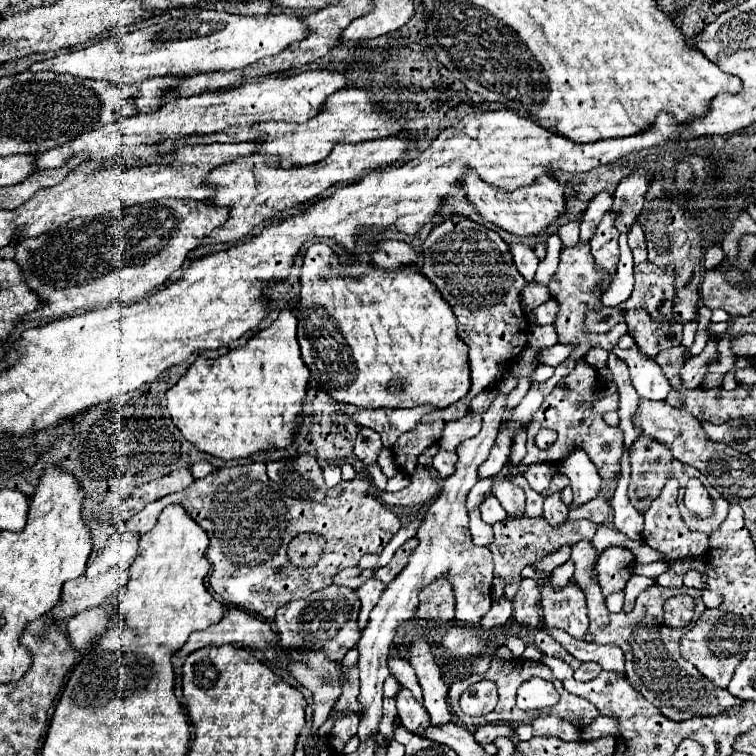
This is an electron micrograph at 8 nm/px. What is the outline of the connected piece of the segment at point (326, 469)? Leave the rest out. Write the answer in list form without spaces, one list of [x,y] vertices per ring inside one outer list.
[[[326,463],[322,467],[322,473],[324,473],[324,479],[326,479],[328,487],[334,487],[340,481],[340,467],[334,465],[334,463]]]

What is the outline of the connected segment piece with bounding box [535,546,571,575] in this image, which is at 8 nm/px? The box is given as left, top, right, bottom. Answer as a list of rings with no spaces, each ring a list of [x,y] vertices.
[[[563,546],[557,552],[543,557],[538,563],[536,562],[535,571],[542,571],[542,573],[550,575],[555,568],[568,561],[570,556],[571,548],[569,546]]]

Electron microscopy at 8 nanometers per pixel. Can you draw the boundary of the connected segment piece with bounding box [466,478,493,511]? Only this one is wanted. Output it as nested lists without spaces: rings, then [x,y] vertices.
[[[492,478],[480,479],[478,485],[474,485],[474,487],[470,489],[470,495],[468,495],[468,499],[466,499],[468,511],[474,511],[476,507],[480,507],[480,503],[484,501],[484,497],[490,493],[490,485],[492,484]]]

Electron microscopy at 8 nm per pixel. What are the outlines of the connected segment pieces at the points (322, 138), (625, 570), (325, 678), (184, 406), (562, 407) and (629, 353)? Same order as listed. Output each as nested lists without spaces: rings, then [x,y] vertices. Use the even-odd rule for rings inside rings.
[[[346,87],[346,89],[332,93],[332,97],[328,97],[328,101],[320,109],[320,113],[302,125],[268,121],[268,123],[254,125],[254,129],[242,129],[236,135],[222,131],[218,135],[218,141],[220,143],[260,141],[258,155],[278,157],[278,163],[282,169],[294,169],[300,165],[312,165],[312,163],[326,159],[336,143],[360,143],[360,141],[368,141],[368,139],[390,137],[390,135],[396,135],[400,129],[404,129],[402,123],[376,115],[376,107],[372,105],[368,91]]]
[[[608,547],[600,553],[596,569],[598,579],[604,595],[624,589],[626,581],[632,577],[634,571],[634,553],[626,547]]]
[[[288,649],[292,653],[292,675],[312,691],[314,695],[314,725],[312,725],[312,735],[316,735],[318,727],[326,721],[326,717],[332,711],[332,705],[336,703],[336,697],[340,695],[340,677],[342,671],[338,669],[338,663],[328,661],[328,657],[324,657],[324,653],[308,653],[308,651],[294,651]]]
[[[284,305],[278,307],[278,319],[272,321],[268,329],[262,329],[248,339],[244,347],[232,349],[228,355],[216,359],[200,355],[178,379],[178,383],[166,391],[168,411],[174,425],[192,445],[222,459],[242,459],[272,447],[284,449],[290,445],[292,435],[296,433],[298,415],[302,413],[302,403],[308,389],[308,377],[310,371],[302,361],[296,339],[296,317],[290,305]]]
[[[578,359],[574,371],[570,371],[564,379],[560,379],[560,383],[556,385],[556,389],[544,399],[542,407],[534,413],[530,425],[526,427],[528,433],[528,441],[526,441],[526,457],[522,459],[522,465],[530,465],[530,463],[540,463],[540,461],[550,461],[556,463],[560,461],[568,449],[572,447],[580,447],[584,449],[592,463],[598,467],[600,477],[604,479],[612,479],[620,473],[620,455],[622,455],[622,431],[620,427],[610,427],[604,423],[602,415],[596,415],[588,409],[588,403],[598,399],[598,391],[600,391],[602,383],[598,377],[598,371],[592,369],[586,359]],[[540,429],[552,429],[558,433],[556,443],[552,443],[548,449],[540,451],[534,443],[534,437]]]
[[[634,345],[632,349],[620,349],[616,346],[612,351],[628,365],[632,385],[640,397],[654,399],[654,401],[666,399],[670,391],[670,383],[654,359],[642,353],[638,345]]]

